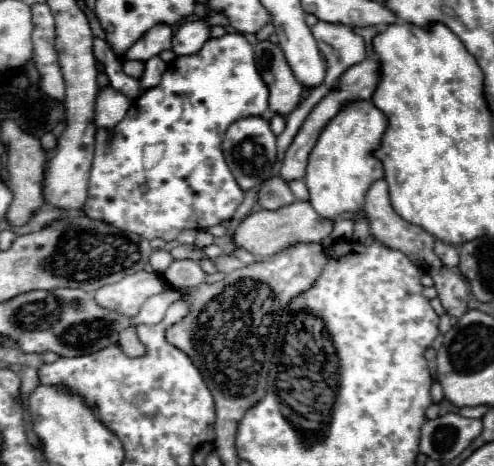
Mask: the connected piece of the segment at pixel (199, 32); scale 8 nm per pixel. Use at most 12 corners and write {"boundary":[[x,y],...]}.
{"boundary":[[185,22],[173,36],[175,56],[197,54],[209,40],[205,22]]}

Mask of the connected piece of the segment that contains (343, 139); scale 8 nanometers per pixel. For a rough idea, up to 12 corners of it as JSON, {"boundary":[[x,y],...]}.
{"boundary":[[343,108],[309,154],[305,184],[321,218],[361,210],[383,178],[373,158],[387,118]]}

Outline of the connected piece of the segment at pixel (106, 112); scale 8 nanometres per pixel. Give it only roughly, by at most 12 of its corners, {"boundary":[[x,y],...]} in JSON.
{"boundary":[[111,86],[97,94],[95,124],[111,128],[123,120],[131,100]]}

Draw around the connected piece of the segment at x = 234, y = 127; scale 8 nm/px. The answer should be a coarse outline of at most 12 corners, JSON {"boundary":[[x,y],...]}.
{"boundary":[[263,116],[233,122],[223,138],[243,190],[265,180],[277,156]]}

